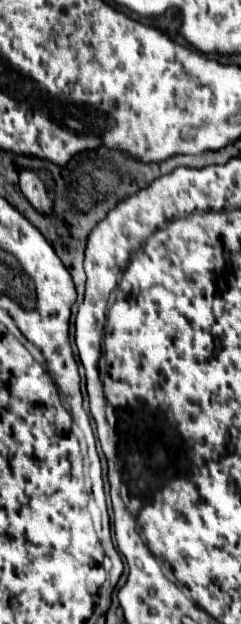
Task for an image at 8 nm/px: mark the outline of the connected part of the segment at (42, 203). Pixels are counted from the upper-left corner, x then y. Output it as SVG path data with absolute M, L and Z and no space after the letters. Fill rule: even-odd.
M21 169L19 173L19 185L21 185L21 191L25 193L25 197L31 201L31 205L43 213L49 213L49 205L51 205L51 199L49 199L45 185L35 171L31 169Z

